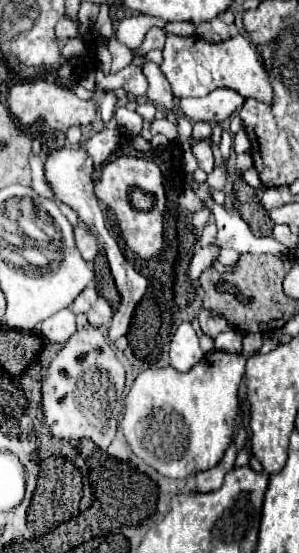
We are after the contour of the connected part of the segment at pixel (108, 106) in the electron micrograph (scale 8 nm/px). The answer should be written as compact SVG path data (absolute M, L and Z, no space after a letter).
M107 93L107 95L103 97L101 105L99 105L99 111L103 111L103 121L105 121L105 123L109 123L109 121L113 119L113 111L115 111L115 105L117 105L117 99L115 99L115 95Z

